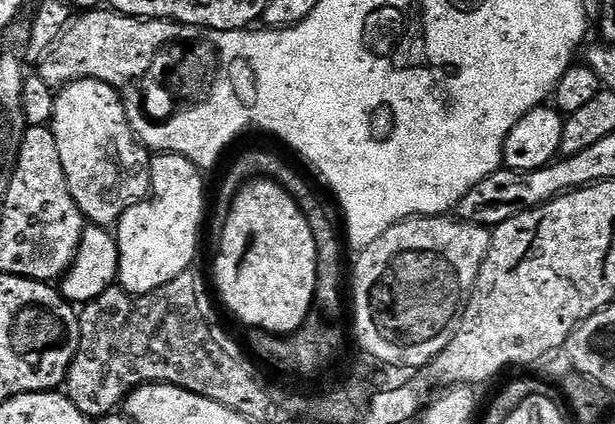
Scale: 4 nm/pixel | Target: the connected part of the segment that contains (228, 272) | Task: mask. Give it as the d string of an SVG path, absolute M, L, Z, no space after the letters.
M254 177L249 181L243 182L238 194L233 196L229 200L229 203L230 212L226 215L226 224L222 227L222 240L218 243L218 256L214 259L214 279L212 275L212 283L216 288L216 295L220 303L220 298L222 298L223 304L221 303L221 306L223 308L226 306L246 326L246 329L253 329L275 337L287 337L286 335L292 334L293 331L295 333L301 332L302 326L312 315L314 294L316 293L316 265L318 264L316 261L316 237L312 237L312 229L308 225L304 213L298 208L298 203L295 202L293 197L280 184L261 177Z

